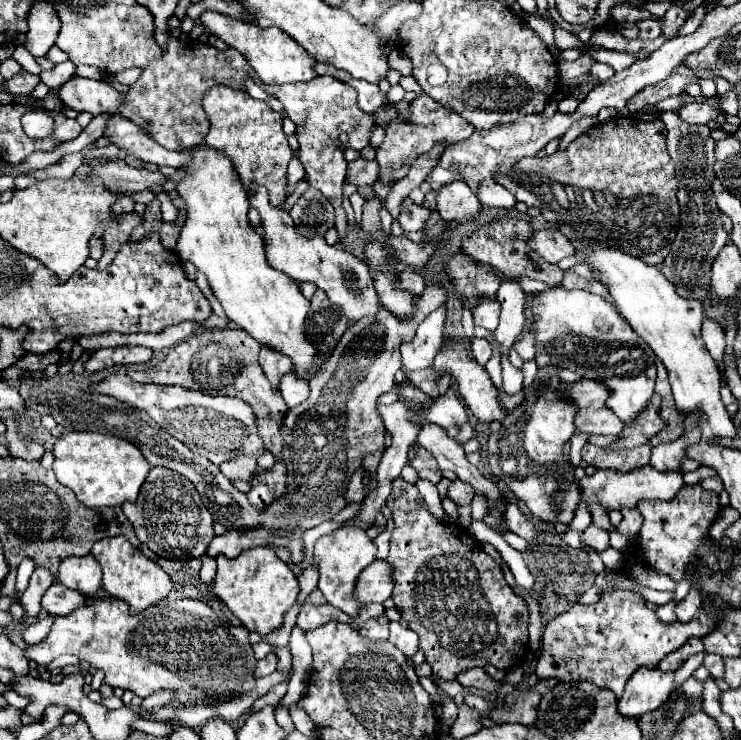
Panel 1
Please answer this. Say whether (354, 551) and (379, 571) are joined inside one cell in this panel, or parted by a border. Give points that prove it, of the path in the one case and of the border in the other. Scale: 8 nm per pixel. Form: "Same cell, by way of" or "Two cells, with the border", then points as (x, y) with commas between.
Two cells, with the border (364, 604), (354, 598), (354, 588), (356, 587), (357, 577), (376, 560)

